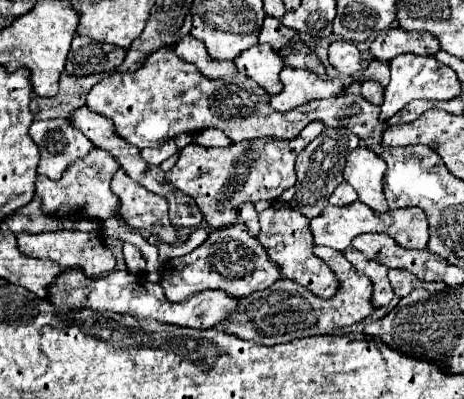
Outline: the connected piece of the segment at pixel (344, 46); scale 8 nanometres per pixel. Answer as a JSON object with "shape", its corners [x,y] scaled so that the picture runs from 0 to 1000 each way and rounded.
{"shape":[[[718,103],[709,113],[709,158],[735,188],[765,188],[778,173],[778,133],[752,103]]]}

